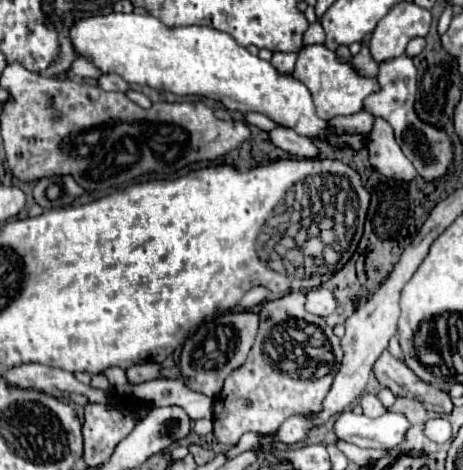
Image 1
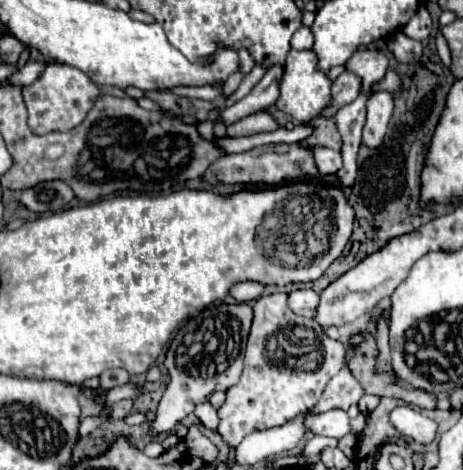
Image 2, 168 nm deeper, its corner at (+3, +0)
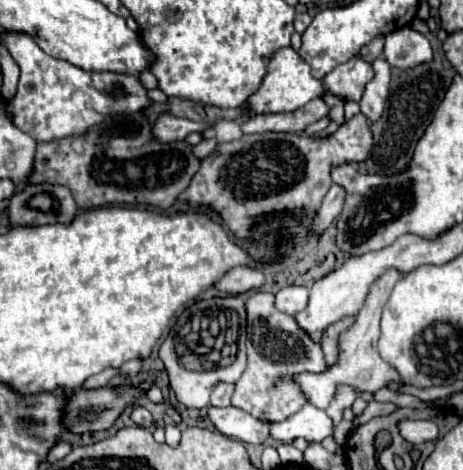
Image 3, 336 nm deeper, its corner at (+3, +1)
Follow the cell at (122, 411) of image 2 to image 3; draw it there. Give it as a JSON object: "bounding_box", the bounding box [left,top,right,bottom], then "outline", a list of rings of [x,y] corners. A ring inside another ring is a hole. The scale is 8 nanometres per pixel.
{"bounding_box":[131,406,155,428],"outline":[[[133,406],[133,410],[131,410],[131,420],[133,420],[135,424],[139,424],[139,426],[145,426],[145,428],[149,428],[151,424],[155,424],[155,422],[153,422],[153,416],[151,416],[149,410],[143,408],[143,406]]]}

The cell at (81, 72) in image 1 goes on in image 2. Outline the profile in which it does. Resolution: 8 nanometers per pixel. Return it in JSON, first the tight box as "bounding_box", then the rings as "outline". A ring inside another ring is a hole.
{"bounding_box":[5,61,41,87],"outline":[[[29,61],[21,69],[17,69],[5,83],[13,87],[25,87],[25,85],[31,85],[39,75],[41,75],[41,63]]]}

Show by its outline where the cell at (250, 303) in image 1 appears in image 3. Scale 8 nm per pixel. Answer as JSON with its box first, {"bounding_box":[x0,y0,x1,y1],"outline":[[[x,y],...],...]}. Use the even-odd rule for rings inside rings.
{"bounding_box":[215,268,265,294],"outline":[[[233,268],[229,270],[217,284],[215,288],[227,294],[243,294],[255,288],[261,288],[265,284],[265,276],[261,270],[251,270],[251,268]]]}

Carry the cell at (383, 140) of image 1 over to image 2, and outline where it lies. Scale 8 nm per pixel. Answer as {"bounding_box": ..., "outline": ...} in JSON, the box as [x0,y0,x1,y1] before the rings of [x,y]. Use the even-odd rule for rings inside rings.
{"bounding_box":[363,91,393,147],"outline":[[[373,91],[367,99],[367,123],[363,129],[363,143],[367,147],[377,147],[383,143],[391,113],[393,95],[389,91]]]}

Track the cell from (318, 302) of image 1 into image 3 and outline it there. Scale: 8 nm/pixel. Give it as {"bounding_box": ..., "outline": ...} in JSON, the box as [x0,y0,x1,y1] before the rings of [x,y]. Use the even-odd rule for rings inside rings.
{"bounding_box":[275,286,309,314],"outline":[[[287,286],[275,294],[275,306],[285,314],[301,312],[309,302],[309,288],[305,286]]]}

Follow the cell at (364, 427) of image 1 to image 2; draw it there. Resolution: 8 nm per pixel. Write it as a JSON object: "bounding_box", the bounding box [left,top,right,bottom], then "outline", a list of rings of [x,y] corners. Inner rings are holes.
{"bounding_box":[305,409,349,439],"outline":[[[331,409],[325,413],[309,413],[305,417],[305,427],[315,435],[341,439],[349,433],[349,417],[341,409]]]}

